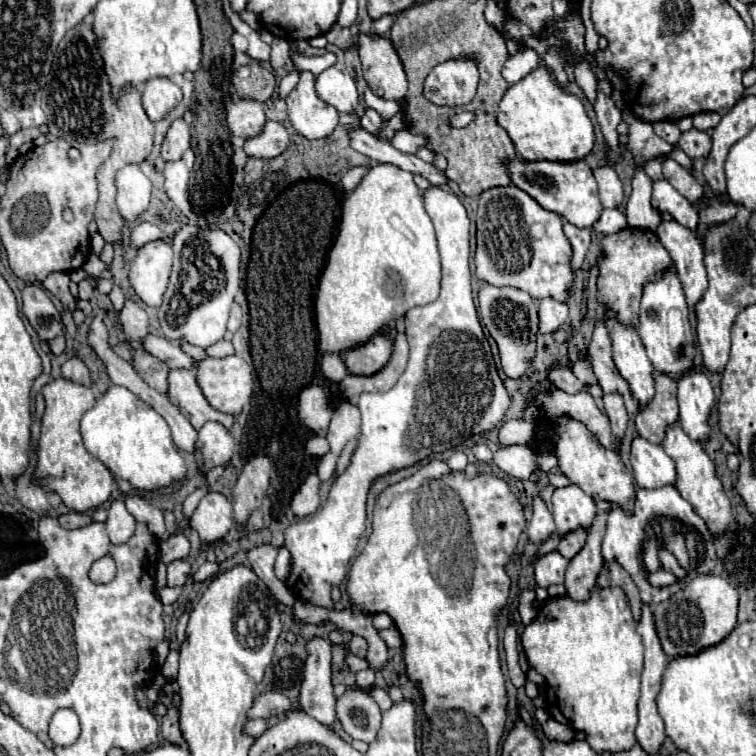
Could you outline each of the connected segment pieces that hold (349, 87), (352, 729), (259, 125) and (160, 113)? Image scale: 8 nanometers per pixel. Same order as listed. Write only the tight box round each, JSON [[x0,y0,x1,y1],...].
[[316,60,360,114],[336,690,380,742],[226,96,266,140],[142,78,182,122]]

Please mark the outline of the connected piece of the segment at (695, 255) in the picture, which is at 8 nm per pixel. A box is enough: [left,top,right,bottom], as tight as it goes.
[654,220,706,310]

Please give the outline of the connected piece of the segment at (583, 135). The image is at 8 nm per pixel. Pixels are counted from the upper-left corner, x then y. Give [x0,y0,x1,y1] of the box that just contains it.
[498,66,594,160]

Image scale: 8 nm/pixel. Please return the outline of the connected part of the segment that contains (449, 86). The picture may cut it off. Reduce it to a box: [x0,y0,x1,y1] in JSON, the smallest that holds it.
[424,58,478,106]

